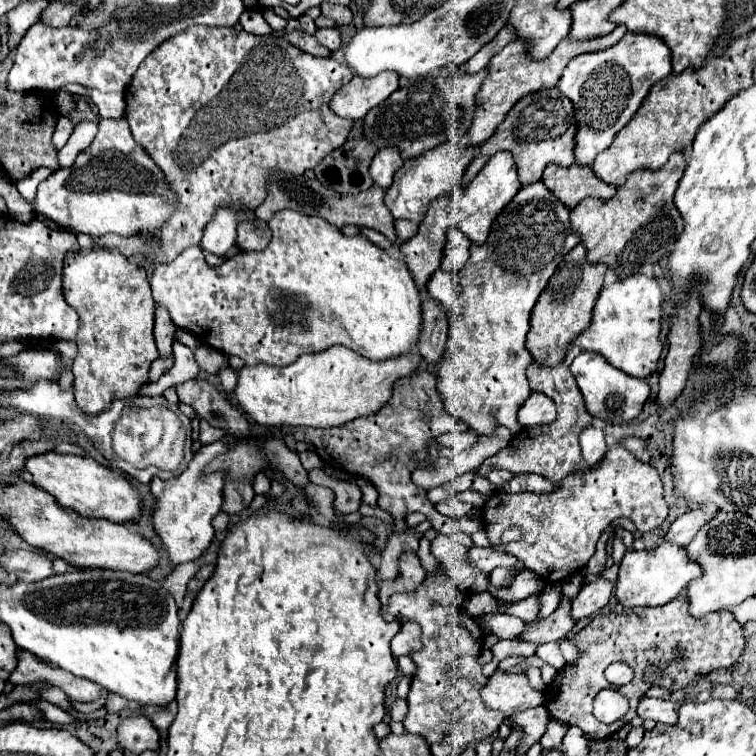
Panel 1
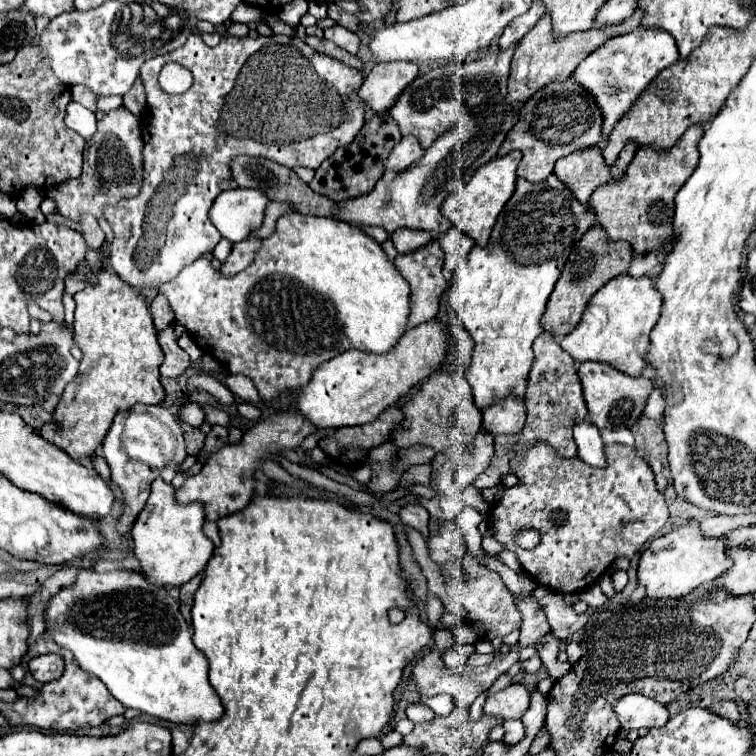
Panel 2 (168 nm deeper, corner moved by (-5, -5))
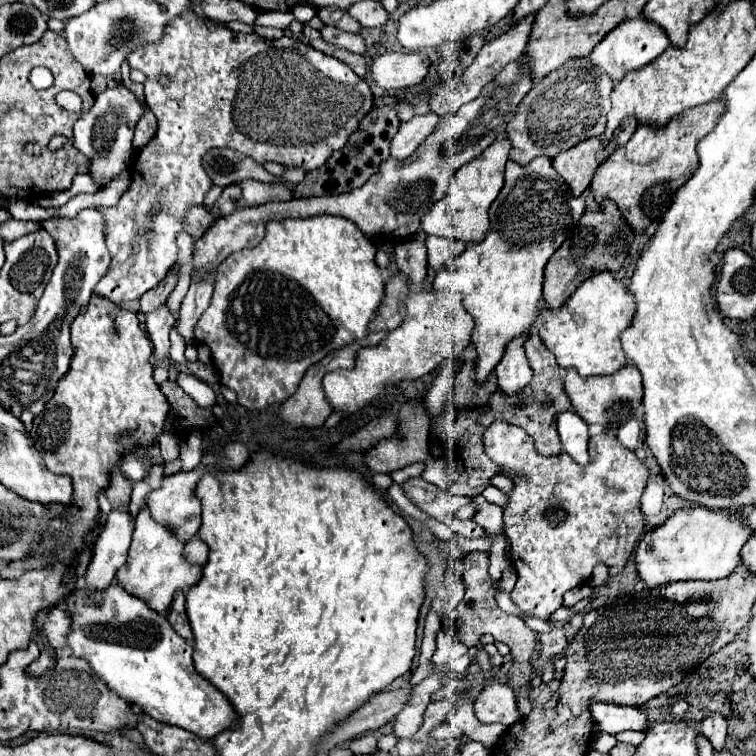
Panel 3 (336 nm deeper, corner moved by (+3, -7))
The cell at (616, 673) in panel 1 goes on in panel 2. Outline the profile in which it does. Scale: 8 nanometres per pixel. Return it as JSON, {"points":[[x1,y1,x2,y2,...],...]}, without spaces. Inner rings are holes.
{"points":[[628,694,616,702,616,714,624,730,664,726,670,718,666,704,640,694]]}

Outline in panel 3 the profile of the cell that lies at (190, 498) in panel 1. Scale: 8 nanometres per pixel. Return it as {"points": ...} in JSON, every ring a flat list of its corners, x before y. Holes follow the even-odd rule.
{"points":[[142,508,142,512,136,518,128,560,116,572,114,582,120,584,128,594,144,600,154,612,168,614,174,594,178,590,192,588,202,578,202,566,186,562,182,556,182,550,184,550,184,544,180,544,180,540,176,540,176,536,168,528,164,528,162,524,156,524,148,508]]}

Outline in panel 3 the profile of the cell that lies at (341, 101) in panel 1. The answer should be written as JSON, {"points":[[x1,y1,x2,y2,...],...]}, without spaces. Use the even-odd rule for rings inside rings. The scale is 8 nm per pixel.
{"points":[[384,52,372,64,372,78,384,90,418,86,428,74,430,58,422,52]]}

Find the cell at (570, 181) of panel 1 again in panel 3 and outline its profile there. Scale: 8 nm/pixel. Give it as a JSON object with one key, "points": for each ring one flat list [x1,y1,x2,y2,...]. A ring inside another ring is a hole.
{"points":[[628,116,624,120,624,132,616,132,610,140,604,140,604,138,590,138,590,140,584,140,580,144,576,144,574,148,562,152,560,156,554,158,554,168,556,172,566,180,566,184,570,186,572,194,580,194,584,192,598,166,620,146,620,144,626,144,626,140,634,134,638,122,634,116]]}

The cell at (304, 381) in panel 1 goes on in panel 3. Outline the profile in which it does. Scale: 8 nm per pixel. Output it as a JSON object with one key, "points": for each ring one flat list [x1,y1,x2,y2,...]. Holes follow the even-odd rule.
{"points":[[418,290,410,292,404,300,406,318,402,324,392,330,378,346,362,348,356,358,354,370,336,370,324,376,324,390,326,398,334,410,348,410,354,412,366,406,372,398,376,398,386,384,400,382,400,380,416,380,444,360,452,358,456,346,456,358,460,352,470,344,470,334,474,328,474,318,464,312,462,296,450,292,436,292,436,290]]}

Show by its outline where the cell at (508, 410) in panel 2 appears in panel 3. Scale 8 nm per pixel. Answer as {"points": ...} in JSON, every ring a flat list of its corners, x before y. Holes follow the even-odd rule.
{"points":[[528,332,522,336,516,336,506,344,506,352,502,360,496,366,498,374,498,388,512,396,520,388,524,388,532,380,532,368,528,364,526,352,524,352,524,342,528,340]]}

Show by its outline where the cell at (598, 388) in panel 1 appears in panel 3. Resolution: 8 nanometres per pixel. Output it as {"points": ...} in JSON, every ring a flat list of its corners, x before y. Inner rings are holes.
{"points":[[626,364,610,376,582,378,576,370,568,370,564,376,566,394,574,406,574,412,588,424,602,424,606,430,618,430,624,422,634,418,636,408,642,402,642,376,636,366]]}

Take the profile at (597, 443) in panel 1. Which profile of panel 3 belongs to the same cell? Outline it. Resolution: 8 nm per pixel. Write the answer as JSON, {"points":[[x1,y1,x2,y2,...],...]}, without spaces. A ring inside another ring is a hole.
{"points":[[572,410,560,412,558,420,558,434,564,446,564,452,568,452,578,464,588,464,590,456,588,456,588,424]]}

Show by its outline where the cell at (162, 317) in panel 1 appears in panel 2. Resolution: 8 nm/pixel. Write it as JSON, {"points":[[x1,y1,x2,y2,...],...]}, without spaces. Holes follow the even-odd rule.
{"points":[[158,294,158,296,150,302,150,312,152,312,152,318,154,318,154,326,156,326,156,330,158,330,160,334,174,324,172,308,168,306,168,300,166,300,162,294]]}

